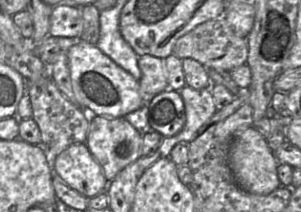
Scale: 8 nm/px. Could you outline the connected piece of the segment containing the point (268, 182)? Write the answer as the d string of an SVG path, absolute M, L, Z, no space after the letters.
M253 126L238 131L229 147L229 164L238 186L251 194L267 195L281 186L278 175L278 160L268 141Z

